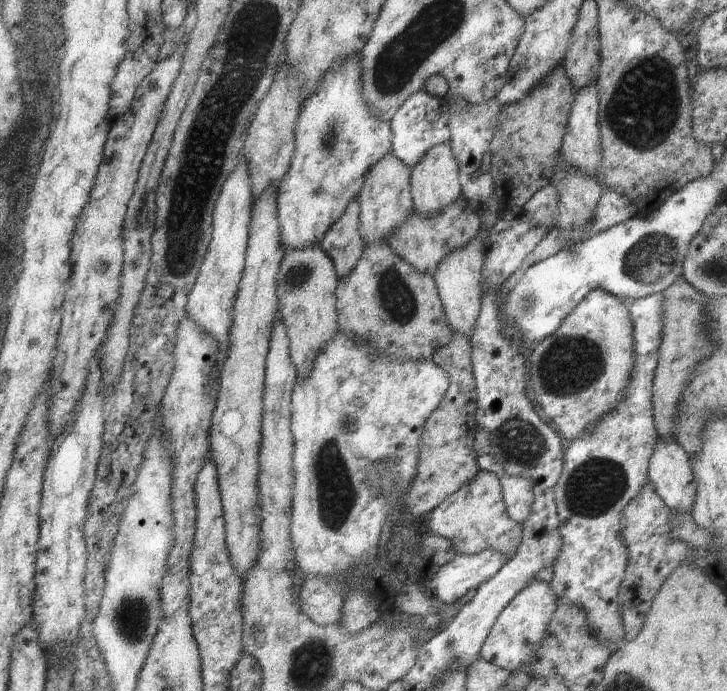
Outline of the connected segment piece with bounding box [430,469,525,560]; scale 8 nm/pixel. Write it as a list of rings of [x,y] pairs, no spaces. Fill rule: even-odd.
[[[481,469],[473,482],[463,485],[431,511],[430,530],[453,541],[459,555],[495,549],[509,555],[510,560],[516,556],[525,536],[525,528],[509,516],[502,482],[495,473],[486,469]]]

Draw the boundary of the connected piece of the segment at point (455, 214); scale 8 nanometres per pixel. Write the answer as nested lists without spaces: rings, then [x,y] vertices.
[[[463,195],[438,215],[427,217],[417,212],[412,214],[408,221],[393,233],[389,246],[419,272],[435,276],[442,260],[481,236],[482,229],[480,214],[475,210],[474,204]]]

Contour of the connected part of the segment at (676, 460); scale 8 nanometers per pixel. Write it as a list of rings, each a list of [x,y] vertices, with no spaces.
[[[659,437],[650,460],[650,482],[677,513],[689,513],[697,496],[690,458],[674,440]]]

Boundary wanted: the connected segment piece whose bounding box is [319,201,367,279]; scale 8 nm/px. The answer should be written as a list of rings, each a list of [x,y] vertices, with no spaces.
[[[359,201],[349,205],[343,218],[339,219],[319,244],[334,260],[341,279],[347,278],[358,265],[367,243],[361,235],[361,212]]]

